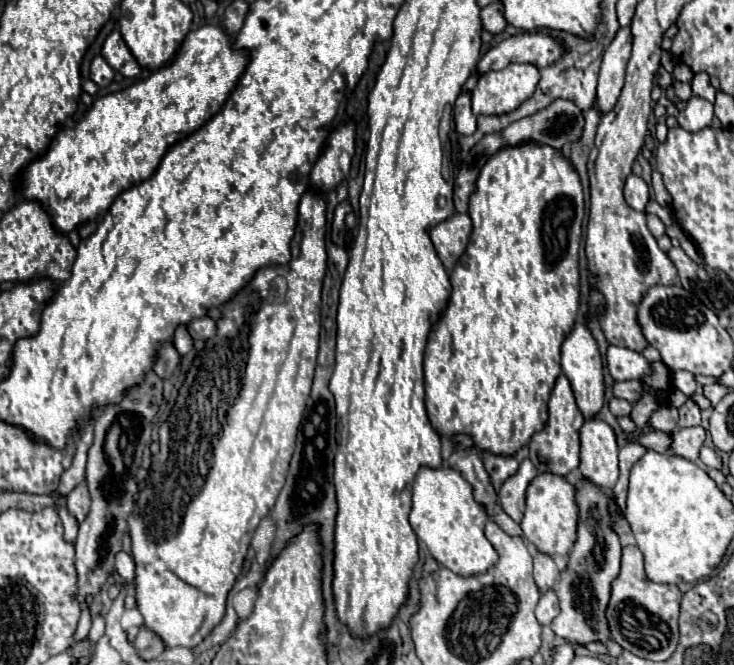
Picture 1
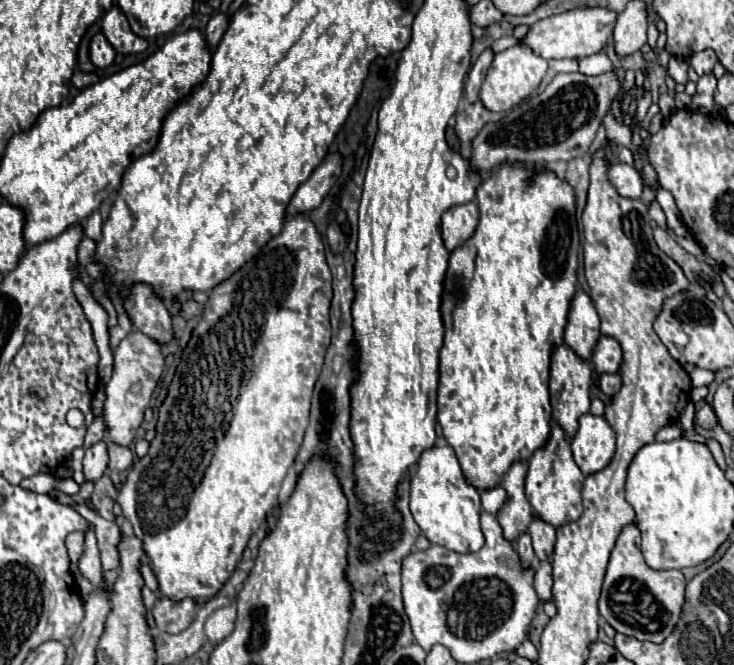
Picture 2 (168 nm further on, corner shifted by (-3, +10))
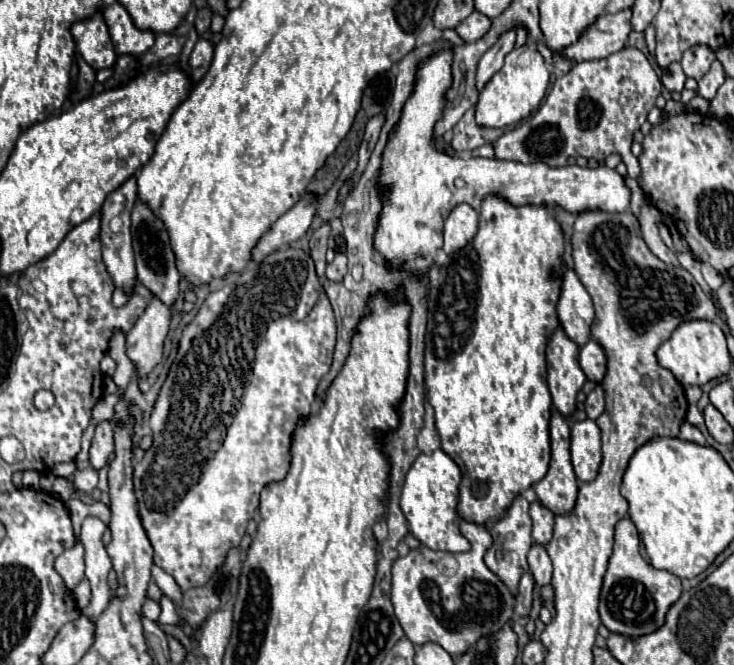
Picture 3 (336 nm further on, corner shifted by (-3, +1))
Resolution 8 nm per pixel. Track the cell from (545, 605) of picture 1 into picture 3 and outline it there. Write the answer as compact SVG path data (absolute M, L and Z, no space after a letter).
M533 545L531 551L529 551L529 555L527 555L527 561L529 561L529 569L533 573L535 583L539 587L549 585L551 583L551 559L547 557L545 547Z

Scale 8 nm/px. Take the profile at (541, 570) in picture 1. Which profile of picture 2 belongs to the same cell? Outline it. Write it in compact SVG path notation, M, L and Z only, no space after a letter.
M533 516L533 522L529 524L529 536L533 540L533 550L539 560L551 560L551 548L555 546L555 528L541 520L539 516Z

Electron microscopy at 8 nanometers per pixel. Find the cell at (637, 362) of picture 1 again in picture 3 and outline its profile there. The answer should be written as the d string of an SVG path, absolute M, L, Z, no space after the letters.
M591 339L587 345L581 347L579 363L581 363L581 369L587 375L587 379L591 379L595 383L603 381L603 377L607 373L607 355L603 353L603 347L595 339Z

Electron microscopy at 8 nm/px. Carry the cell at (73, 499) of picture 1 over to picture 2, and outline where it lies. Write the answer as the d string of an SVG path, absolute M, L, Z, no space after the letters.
M103 440L85 450L83 458L85 480L99 480L105 474L107 466L109 466L109 456L107 456L107 444Z

